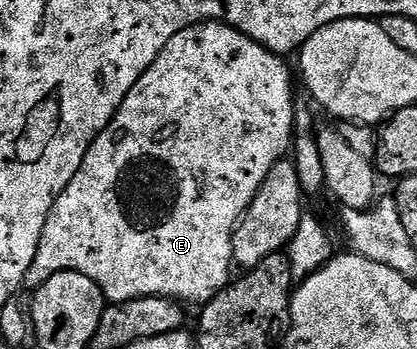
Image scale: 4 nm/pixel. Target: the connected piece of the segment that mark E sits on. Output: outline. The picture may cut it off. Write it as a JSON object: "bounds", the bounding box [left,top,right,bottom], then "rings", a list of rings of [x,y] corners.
{"bounds":[24,22,294,304],"rings":[[[200,22],[198,26],[189,26],[183,32],[171,36],[171,40],[167,40],[167,48],[159,52],[155,64],[151,64],[151,68],[143,72],[135,88],[131,88],[111,124],[107,124],[107,128],[91,144],[71,184],[67,184],[67,188],[63,188],[63,192],[55,200],[47,216],[47,224],[43,224],[43,236],[39,240],[35,260],[27,272],[24,285],[36,288],[59,272],[79,272],[99,284],[105,301],[109,304],[151,297],[176,298],[182,304],[204,304],[220,294],[230,285],[229,273],[235,270],[233,233],[237,230],[237,224],[255,200],[263,180],[267,180],[267,172],[271,172],[271,168],[275,168],[275,164],[290,153],[294,140],[294,91],[291,83],[289,84],[289,70],[285,67],[285,62],[284,57],[272,54],[227,22]]]}

